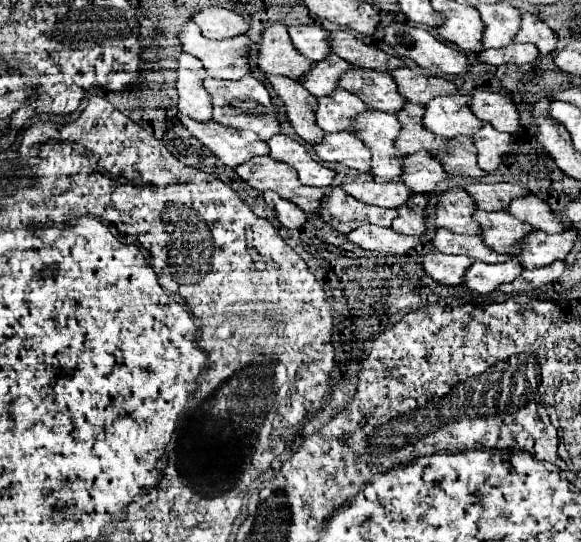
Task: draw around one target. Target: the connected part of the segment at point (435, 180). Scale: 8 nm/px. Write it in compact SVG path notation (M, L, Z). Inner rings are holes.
M418 151L416 155L408 155L404 157L404 175L400 177L414 193L436 193L436 185L444 179L448 179L448 173L444 171L442 163L430 153L430 151Z

